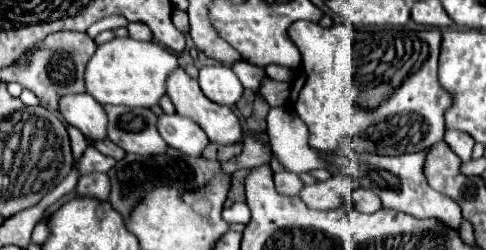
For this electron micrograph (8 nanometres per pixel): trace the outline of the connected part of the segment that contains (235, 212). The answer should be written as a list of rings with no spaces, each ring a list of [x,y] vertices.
[[[236,202],[230,210],[224,210],[224,212],[222,212],[222,218],[224,218],[228,224],[232,224],[232,222],[242,222],[242,224],[246,224],[246,222],[248,222],[248,206],[246,206],[246,202]]]

